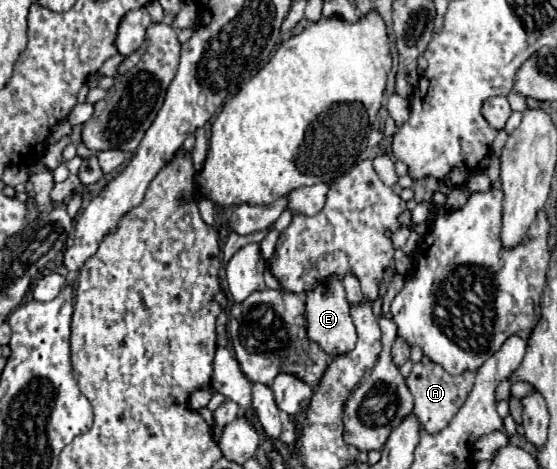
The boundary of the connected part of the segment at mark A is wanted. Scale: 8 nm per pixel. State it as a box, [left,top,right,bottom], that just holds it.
[406,362,474,432]

